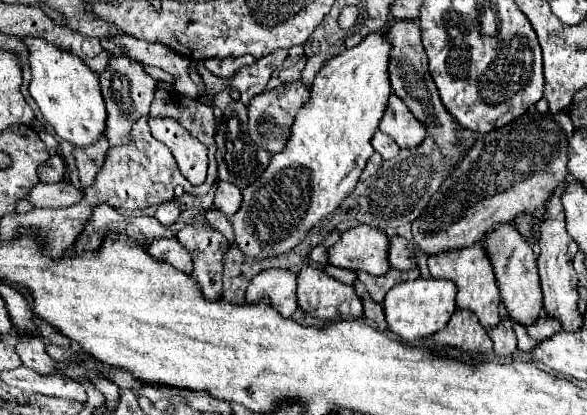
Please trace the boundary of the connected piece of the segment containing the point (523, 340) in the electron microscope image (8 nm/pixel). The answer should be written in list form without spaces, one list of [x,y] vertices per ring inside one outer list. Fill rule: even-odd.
[[[512,324],[514,326],[514,332],[516,332],[516,340],[518,340],[518,350],[524,350],[524,352],[530,352],[538,342],[534,342],[528,334],[526,334],[526,328],[522,324]]]

